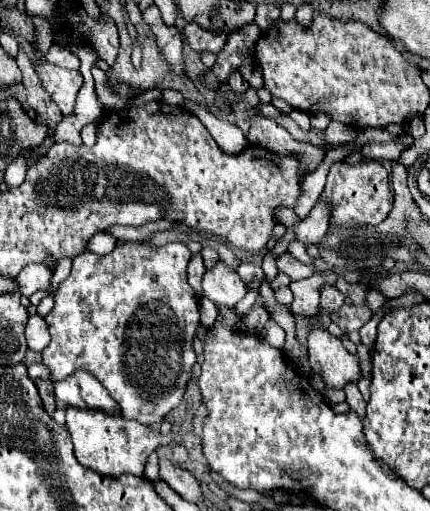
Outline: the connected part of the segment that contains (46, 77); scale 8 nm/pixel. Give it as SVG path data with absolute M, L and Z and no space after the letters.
M48 61L34 65L42 89L52 97L52 101L60 107L62 115L72 115L76 105L76 95L84 83L80 71L68 71Z

